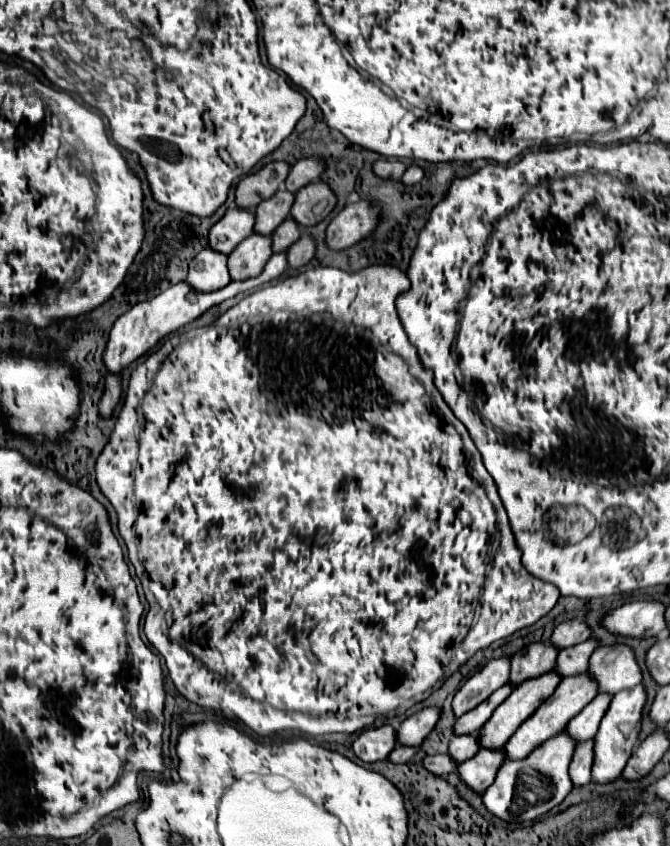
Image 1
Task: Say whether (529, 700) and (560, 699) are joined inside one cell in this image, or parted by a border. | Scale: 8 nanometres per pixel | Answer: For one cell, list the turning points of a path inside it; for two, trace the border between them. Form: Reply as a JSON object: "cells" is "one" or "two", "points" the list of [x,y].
{"cells":"two","points":[[504,749],[507,740],[555,692],[562,679]]}

